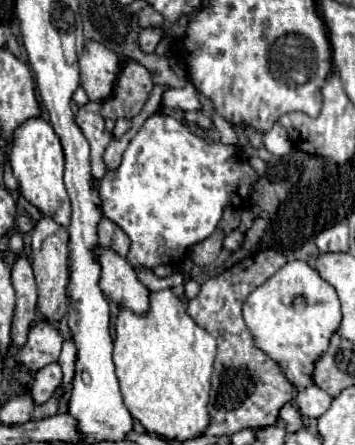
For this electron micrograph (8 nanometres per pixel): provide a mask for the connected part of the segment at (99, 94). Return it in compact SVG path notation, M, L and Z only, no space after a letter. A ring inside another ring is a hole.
M88 40L80 56L80 86L88 98L96 102L108 98L112 94L118 72L118 56L114 52L108 52L104 44Z

